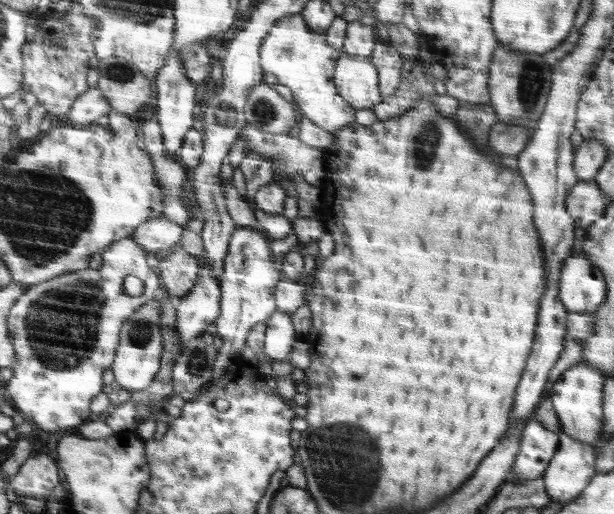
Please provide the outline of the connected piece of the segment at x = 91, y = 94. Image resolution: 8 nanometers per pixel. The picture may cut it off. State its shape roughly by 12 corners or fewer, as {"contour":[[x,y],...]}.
{"contour":[[100,87],[74,103],[68,120],[90,126],[115,109]]}

